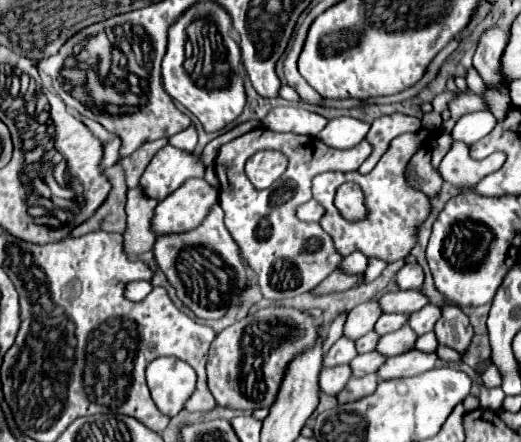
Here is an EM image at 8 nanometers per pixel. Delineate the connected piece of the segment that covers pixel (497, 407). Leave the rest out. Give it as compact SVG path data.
M482 386L482 394L480 394L480 408L482 410L492 410L492 412L500 412L502 410L502 402L504 402L504 392L502 388L484 388Z

